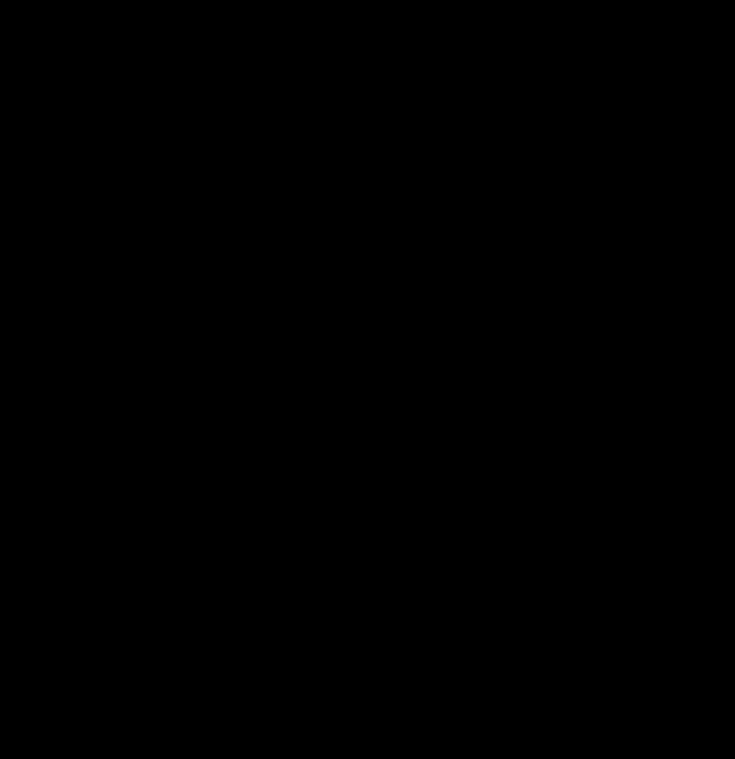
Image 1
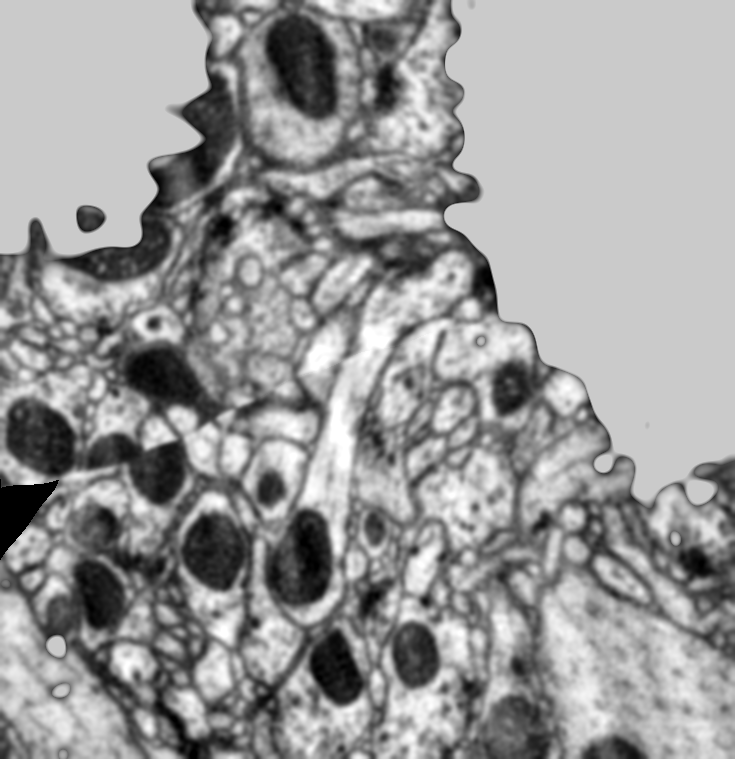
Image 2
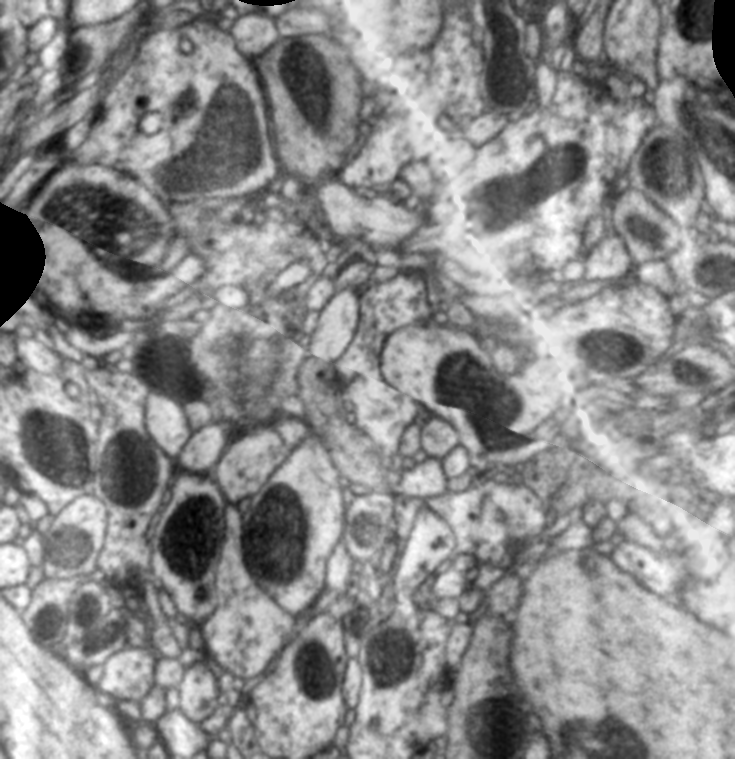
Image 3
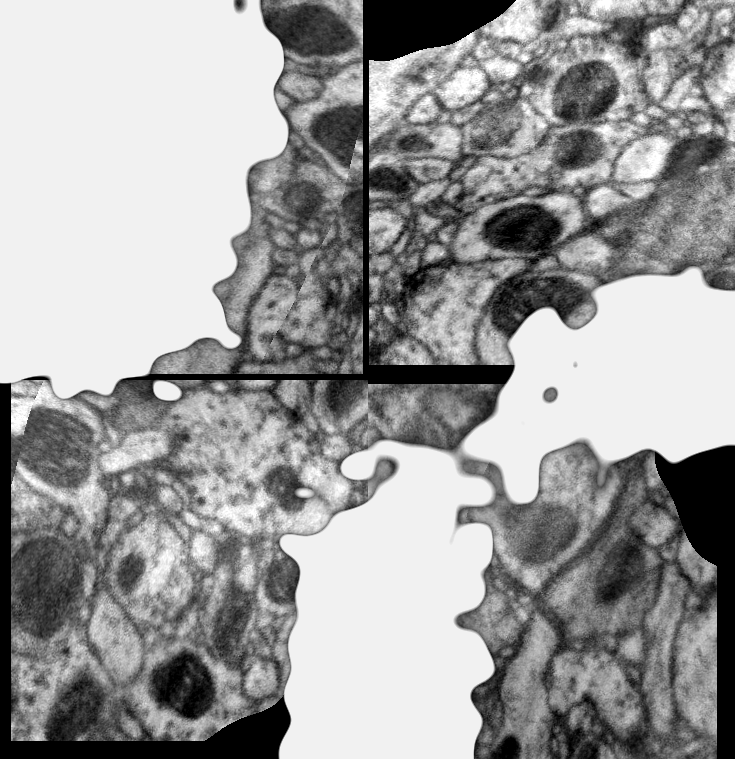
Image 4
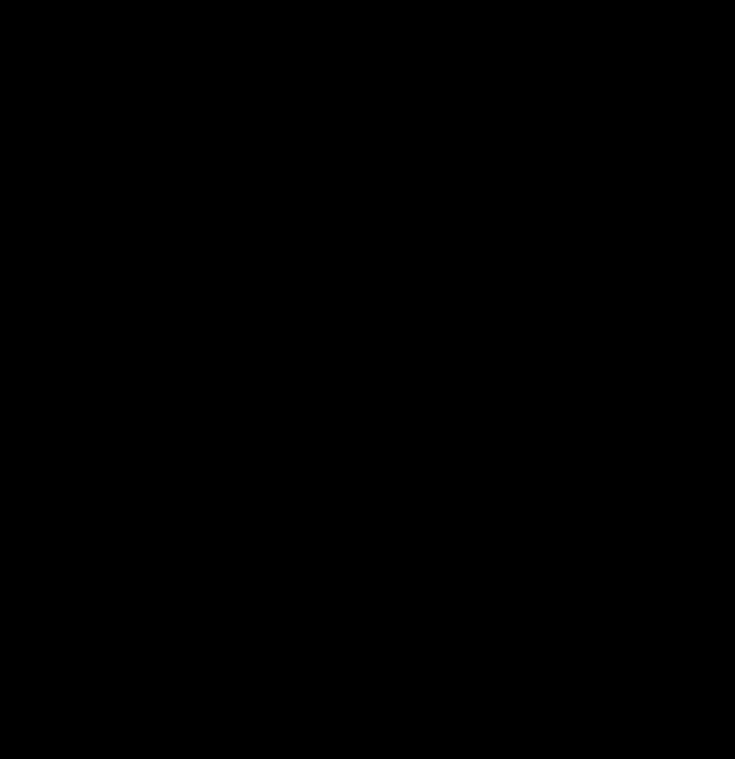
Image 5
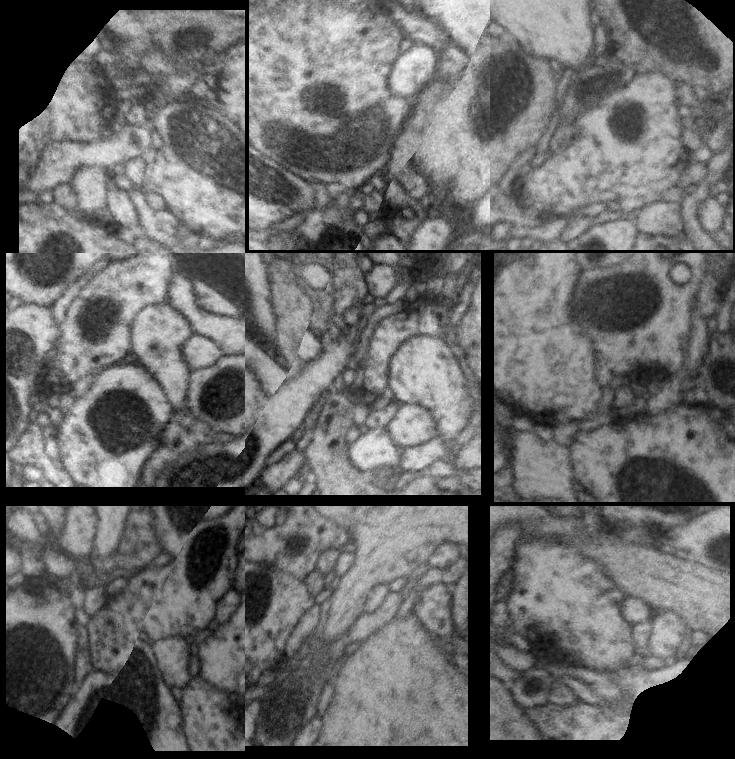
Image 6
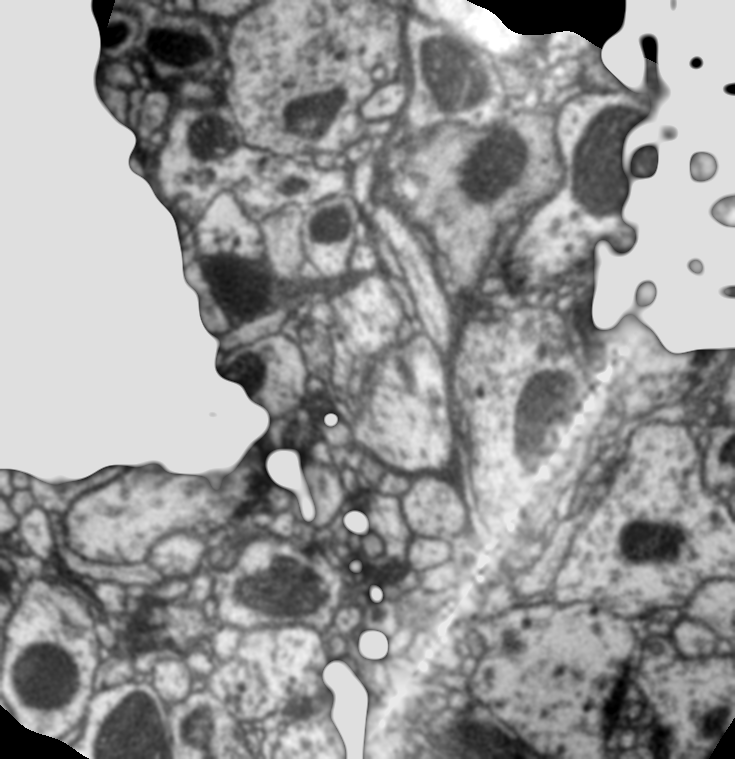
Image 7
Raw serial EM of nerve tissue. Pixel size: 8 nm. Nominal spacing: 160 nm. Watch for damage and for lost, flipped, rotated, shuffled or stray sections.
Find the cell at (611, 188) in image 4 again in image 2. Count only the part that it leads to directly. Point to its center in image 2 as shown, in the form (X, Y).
(236, 452)

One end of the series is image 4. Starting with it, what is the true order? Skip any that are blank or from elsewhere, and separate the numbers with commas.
4, 3, 2, 6, 7

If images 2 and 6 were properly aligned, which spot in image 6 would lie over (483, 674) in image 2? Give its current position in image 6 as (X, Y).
(288, 646)

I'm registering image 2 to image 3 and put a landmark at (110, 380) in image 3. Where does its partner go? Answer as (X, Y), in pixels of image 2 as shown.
(104, 383)

